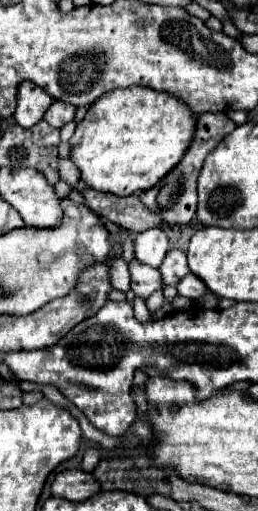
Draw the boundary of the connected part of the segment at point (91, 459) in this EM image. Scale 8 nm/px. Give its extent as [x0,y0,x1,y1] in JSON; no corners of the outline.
[80,449,100,473]

